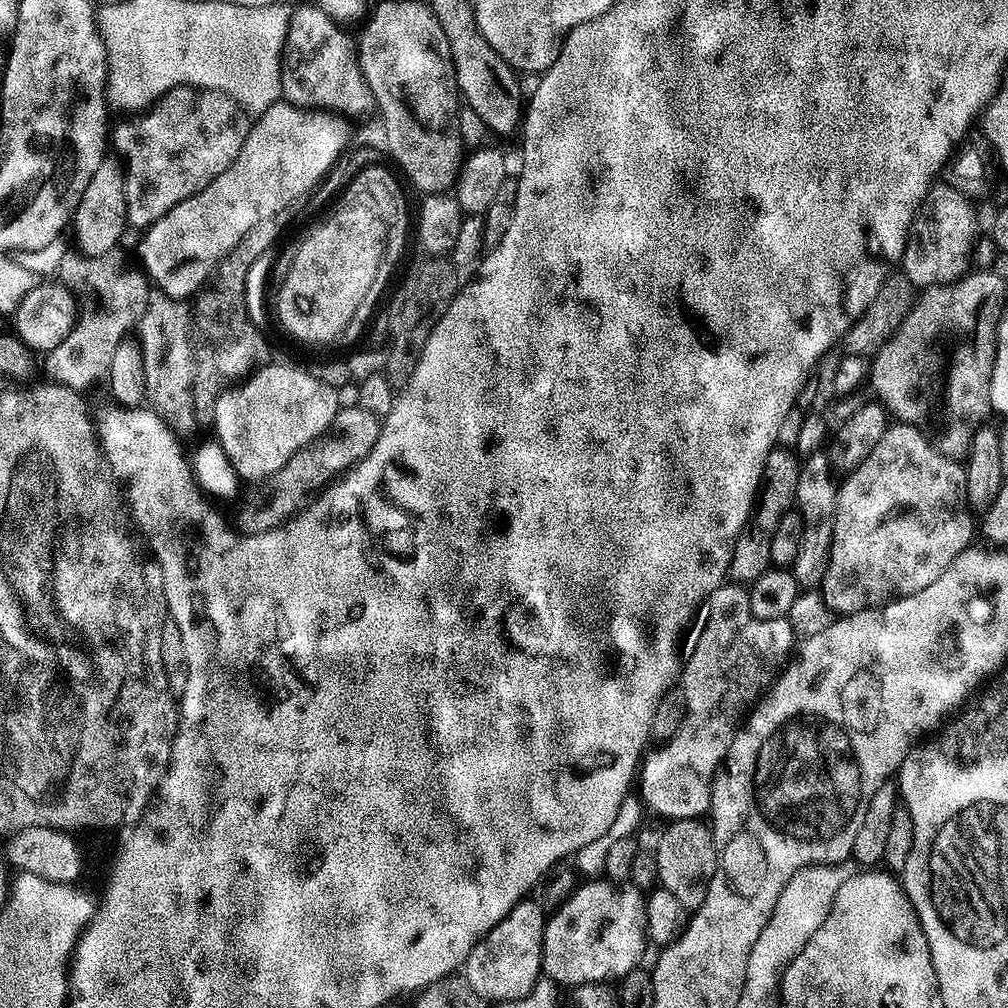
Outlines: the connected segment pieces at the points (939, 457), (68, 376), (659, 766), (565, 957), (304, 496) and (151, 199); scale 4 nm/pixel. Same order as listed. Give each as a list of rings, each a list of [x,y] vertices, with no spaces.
[[[899,422],[893,423],[882,434],[882,438],[878,438],[878,446],[874,446],[874,450],[870,450],[870,454],[862,461],[860,465],[856,467],[852,472],[847,473],[843,477],[842,483],[839,485],[836,493],[836,521],[834,522],[834,534],[832,535],[832,549],[830,550],[830,558],[828,559],[828,572],[824,575],[823,587],[828,588],[826,591],[827,599],[830,601],[831,607],[835,609],[837,613],[847,614],[849,612],[861,612],[867,608],[878,608],[888,603],[890,600],[895,600],[902,596],[909,596],[914,594],[918,590],[922,590],[926,586],[930,586],[930,582],[934,582],[934,578],[938,578],[943,574],[947,568],[954,562],[954,558],[958,558],[958,554],[962,554],[973,543],[972,540],[972,519],[974,519],[974,513],[971,508],[968,507],[968,495],[966,494],[966,474],[964,473],[964,464],[959,460],[952,460],[949,456],[943,456],[936,447],[931,444],[927,438],[924,437],[922,432],[919,432],[917,428],[912,428],[908,424],[902,424]]]
[[[71,250],[60,260],[59,279],[72,289],[78,297],[78,319],[70,334],[54,351],[47,353],[48,372],[57,384],[65,384],[67,388],[85,390],[94,380],[107,377],[110,361],[114,358],[114,350],[133,331],[139,317],[147,310],[150,281],[139,267],[127,268],[116,254],[105,256],[86,256],[79,250]]]
[[[725,582],[712,591],[706,601],[707,612],[708,621],[692,653],[689,656],[687,653],[682,664],[682,687],[688,707],[686,718],[671,739],[657,747],[660,748],[657,752],[649,751],[643,757],[638,772],[638,795],[641,801],[647,807],[649,804],[658,815],[668,816],[669,821],[700,818],[709,811],[712,782],[730,750],[730,742],[736,736],[750,706],[755,705],[771,688],[794,652],[794,633],[790,621],[787,618],[763,620],[754,615],[750,610],[748,588],[743,584]]]
[[[600,878],[595,882],[581,883],[572,897],[547,917],[544,925],[543,975],[561,986],[575,986],[591,980],[612,982],[625,976],[643,961],[640,959],[644,956],[646,945],[645,899],[645,893],[628,882],[609,882]]]
[[[358,406],[341,407],[337,412],[330,431],[307,444],[302,450],[282,466],[273,476],[259,486],[252,486],[244,496],[240,509],[236,512],[235,527],[241,533],[265,532],[283,524],[285,520],[297,515],[321,490],[333,483],[341,474],[366,458],[380,437],[381,421],[370,410]]]
[[[175,88],[156,101],[139,119],[125,120],[128,120],[125,124],[120,124],[117,128],[115,125],[111,129],[110,140],[111,143],[116,143],[117,150],[121,152],[119,155],[126,165],[124,189],[128,224],[140,228],[139,230],[147,229],[149,224],[158,222],[158,218],[174,210],[178,202],[186,202],[186,198],[210,186],[210,182],[214,182],[214,178],[218,178],[218,174],[222,174],[222,170],[226,170],[234,162],[234,158],[238,158],[238,150],[242,150],[250,127],[249,113],[226,94],[209,88]]]

